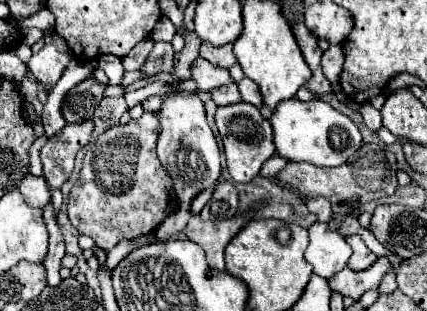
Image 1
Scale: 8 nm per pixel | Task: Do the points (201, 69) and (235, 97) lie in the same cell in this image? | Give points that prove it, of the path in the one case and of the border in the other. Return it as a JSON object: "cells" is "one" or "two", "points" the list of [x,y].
{"cells":"two","points":[[210,92],[214,89],[217,89],[218,87],[223,87],[224,85],[233,82]]}

